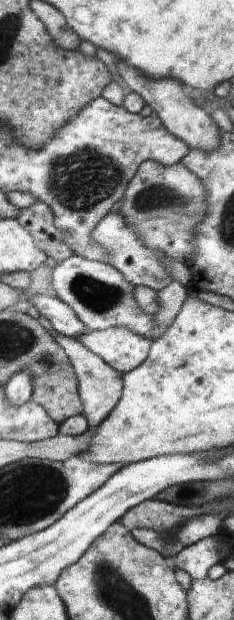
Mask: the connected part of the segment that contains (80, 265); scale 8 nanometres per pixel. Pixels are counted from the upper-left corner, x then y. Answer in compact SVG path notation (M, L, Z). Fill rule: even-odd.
M77 255L70 256L58 262L54 268L51 285L57 298L75 311L88 330L102 331L121 327L146 339L153 336L155 316L138 305L135 298L136 287L110 264L90 261Z

